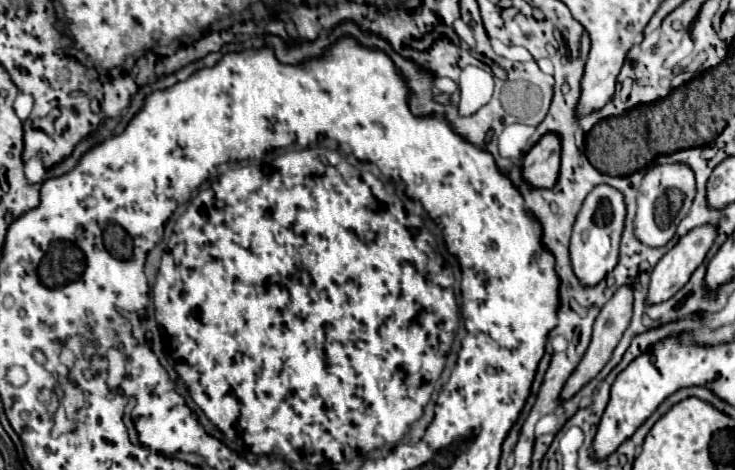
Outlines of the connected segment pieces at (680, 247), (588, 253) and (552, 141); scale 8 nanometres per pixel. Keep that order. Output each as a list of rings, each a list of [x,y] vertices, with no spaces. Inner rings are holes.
[[[703,224],[697,226],[693,230],[689,230],[685,236],[679,238],[679,242],[657,262],[653,274],[651,274],[651,282],[649,282],[649,304],[659,304],[665,302],[667,298],[671,298],[673,294],[677,294],[691,278],[693,270],[705,260],[705,254],[709,252],[713,240],[717,238],[717,228],[713,224]]]
[[[597,184],[585,198],[577,214],[573,234],[571,234],[571,246],[569,246],[573,270],[585,286],[595,286],[607,276],[607,272],[615,268],[619,260],[619,240],[625,226],[625,214],[627,208],[625,208],[623,194],[609,184]]]
[[[549,132],[525,154],[523,158],[523,178],[535,188],[551,188],[559,176],[561,162],[561,140],[557,134]]]

